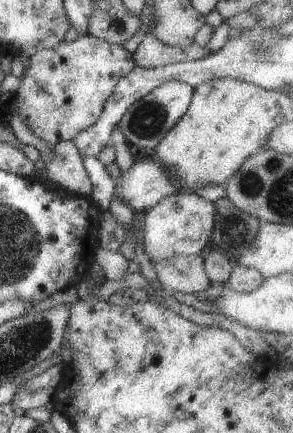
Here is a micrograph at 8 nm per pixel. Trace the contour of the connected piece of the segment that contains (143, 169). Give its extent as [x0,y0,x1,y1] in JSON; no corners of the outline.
[113,159,181,212]

